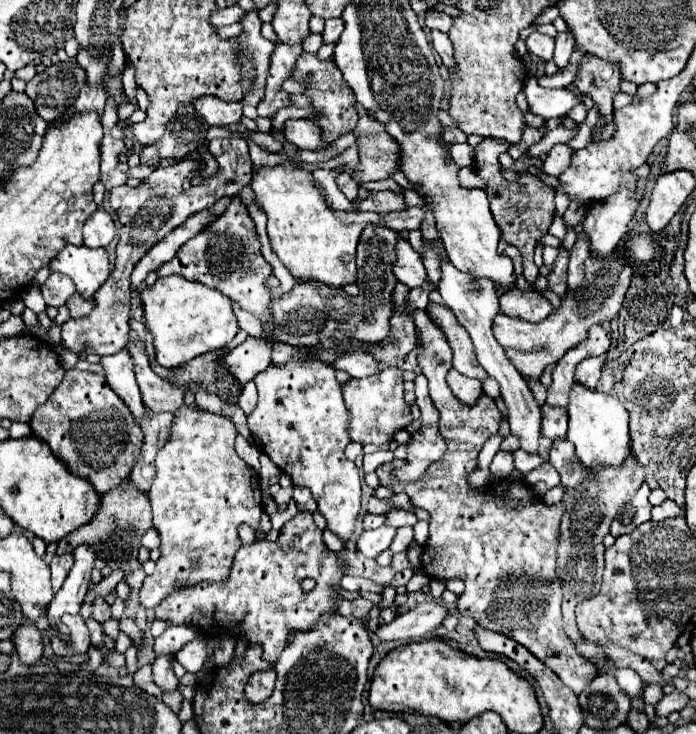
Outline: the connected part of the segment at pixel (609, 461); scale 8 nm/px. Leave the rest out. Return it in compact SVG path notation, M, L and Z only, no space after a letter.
M574 381L567 412L569 420L566 438L574 444L577 457L586 467L618 465L622 459L626 459L626 455L630 455L628 411L618 399Z

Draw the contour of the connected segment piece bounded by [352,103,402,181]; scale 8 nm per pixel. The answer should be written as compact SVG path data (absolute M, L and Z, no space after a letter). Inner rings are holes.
M358 103L355 108L360 115L354 133L358 135L360 147L360 165L352 175L356 181L378 181L388 179L400 167L400 145L394 137L388 135L384 125L365 114L365 110Z

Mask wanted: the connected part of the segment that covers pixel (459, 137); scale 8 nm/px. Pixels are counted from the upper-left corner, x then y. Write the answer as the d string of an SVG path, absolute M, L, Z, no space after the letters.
M445 127L441 134L441 141L450 144L467 142L467 138L468 136L457 127L456 128Z

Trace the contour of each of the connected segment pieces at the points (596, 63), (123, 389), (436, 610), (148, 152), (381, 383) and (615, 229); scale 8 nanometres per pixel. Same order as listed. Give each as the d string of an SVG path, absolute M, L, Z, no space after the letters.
M584 53L576 71L574 85L580 89L580 93L588 95L598 105L600 117L604 117L606 123L610 123L614 109L612 99L616 93L620 93L618 63Z
M122 349L114 355L102 357L100 365L104 367L108 385L130 407L134 419L140 421L140 417L144 415L144 403L142 403L142 395L138 391L138 383L134 377L134 361L132 361L130 353L126 349Z
M424 601L404 613L400 613L394 621L380 625L376 635L380 641L410 641L410 637L424 637L448 615L448 607L440 601Z
M184 103L184 107L178 107L174 119L170 119L162 139L144 147L142 163L158 165L158 159L162 157L174 159L196 151L196 147L206 141L206 129L208 125L200 119L198 111L194 111L194 103Z
M386 367L384 371L364 377L364 379L350 379L341 386L346 409L350 413L348 433L354 443L362 445L384 445L390 443L394 433L410 425L410 407L404 401L404 387L402 387L402 371L398 367Z
M620 191L590 207L584 221L584 231L592 241L592 251L598 257L606 257L626 235L628 223L634 219L642 201L640 191Z

